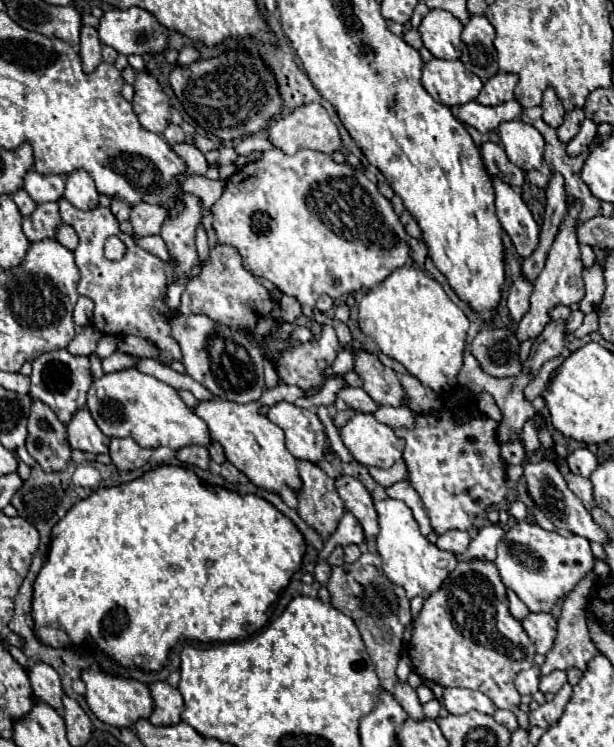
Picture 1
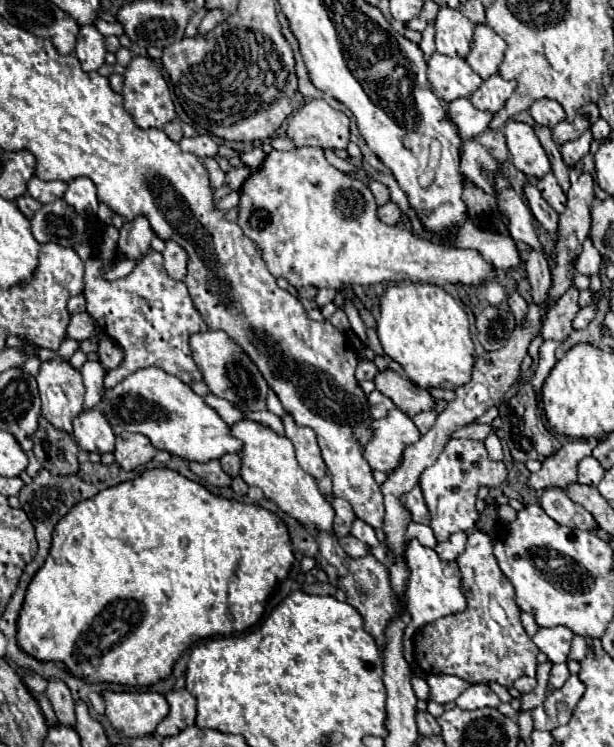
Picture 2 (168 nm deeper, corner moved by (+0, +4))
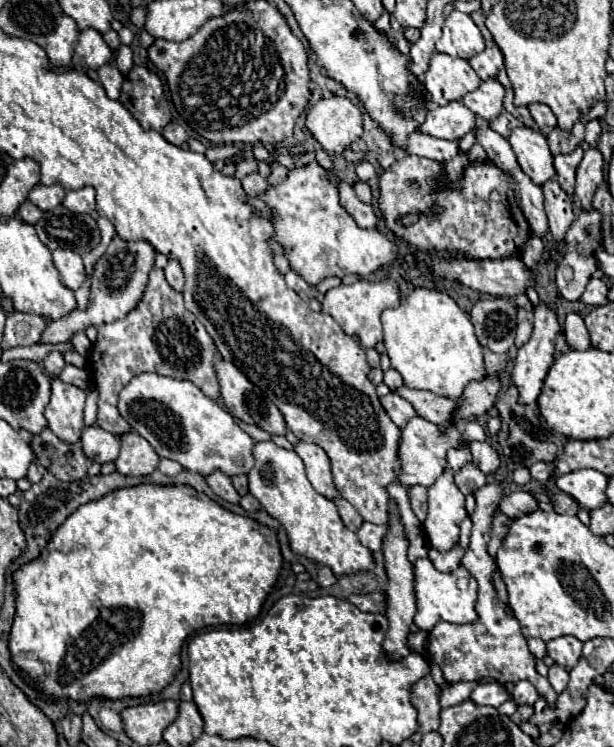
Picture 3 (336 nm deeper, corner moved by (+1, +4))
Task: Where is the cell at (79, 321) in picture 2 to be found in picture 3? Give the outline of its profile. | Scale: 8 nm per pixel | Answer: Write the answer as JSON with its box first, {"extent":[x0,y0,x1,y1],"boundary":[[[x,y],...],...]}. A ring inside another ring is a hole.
{"extent":[38,236,156,344],"boundary":[[[114,236],[106,254],[94,264],[94,274],[92,274],[92,292],[90,292],[90,302],[84,310],[72,310],[68,316],[62,316],[60,320],[52,320],[46,330],[42,332],[38,344],[66,344],[72,342],[74,334],[86,332],[88,326],[100,326],[102,322],[114,322],[118,318],[124,318],[140,300],[146,282],[148,282],[148,272],[154,264],[156,250],[148,240],[136,240],[128,242],[122,240],[120,236]]]}

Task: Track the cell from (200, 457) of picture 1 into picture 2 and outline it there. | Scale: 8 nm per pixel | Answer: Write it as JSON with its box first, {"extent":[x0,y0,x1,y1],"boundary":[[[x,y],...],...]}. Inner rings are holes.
{"extent":[191,460,231,486],"boundary":[[[211,460],[211,462],[205,462],[205,464],[199,464],[199,462],[191,462],[191,470],[201,476],[205,482],[213,484],[213,486],[229,486],[231,484],[231,478],[223,472],[219,460]]]}

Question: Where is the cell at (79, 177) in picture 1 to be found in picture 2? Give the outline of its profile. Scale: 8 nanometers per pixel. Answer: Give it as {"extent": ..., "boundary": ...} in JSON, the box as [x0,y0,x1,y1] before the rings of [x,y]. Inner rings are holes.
{"extent":[63,178,99,220],"boundary":[[[75,178],[73,182],[69,182],[63,198],[69,206],[75,208],[79,216],[83,216],[85,220],[95,220],[99,202],[95,196],[95,184],[89,178]]]}

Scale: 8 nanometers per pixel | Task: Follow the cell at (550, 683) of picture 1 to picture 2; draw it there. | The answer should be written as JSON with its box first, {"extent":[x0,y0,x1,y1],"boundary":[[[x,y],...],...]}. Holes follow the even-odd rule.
{"extent":[549,664,569,688],"boundary":[[[553,664],[553,668],[551,668],[551,678],[549,678],[551,686],[553,686],[553,688],[561,688],[567,678],[569,678],[567,664]]]}

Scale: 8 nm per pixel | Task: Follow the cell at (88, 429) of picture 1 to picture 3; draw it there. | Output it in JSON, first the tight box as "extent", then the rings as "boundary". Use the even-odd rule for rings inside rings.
{"extent":[80,424,120,464],"boundary":[[[98,424],[84,426],[80,442],[82,442],[84,454],[86,454],[90,460],[98,462],[98,464],[116,460],[118,450],[120,450],[120,440],[118,440],[118,436],[102,430]]]}

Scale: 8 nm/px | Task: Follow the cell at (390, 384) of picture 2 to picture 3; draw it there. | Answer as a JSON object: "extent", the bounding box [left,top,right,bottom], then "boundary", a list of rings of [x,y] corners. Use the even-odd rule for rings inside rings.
{"extent":[394,386,456,426],"boundary":[[[400,386],[394,392],[404,400],[408,400],[420,418],[438,426],[446,426],[446,422],[450,422],[450,410],[454,410],[456,406],[454,400],[426,390],[412,390],[412,388]]]}

